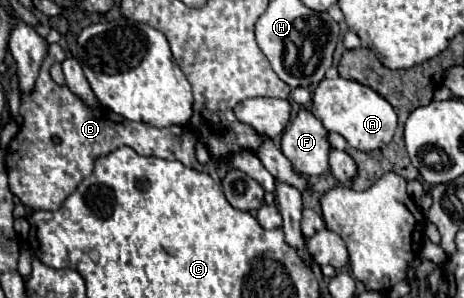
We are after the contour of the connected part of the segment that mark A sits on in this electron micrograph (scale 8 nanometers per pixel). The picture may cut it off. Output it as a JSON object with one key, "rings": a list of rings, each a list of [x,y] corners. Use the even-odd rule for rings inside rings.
{"rings":[[[325,78],[313,92],[313,114],[323,122],[327,130],[339,132],[347,144],[355,150],[369,152],[377,150],[391,142],[397,128],[397,114],[391,104],[373,92],[369,86],[363,86],[355,80],[345,78]]]}

